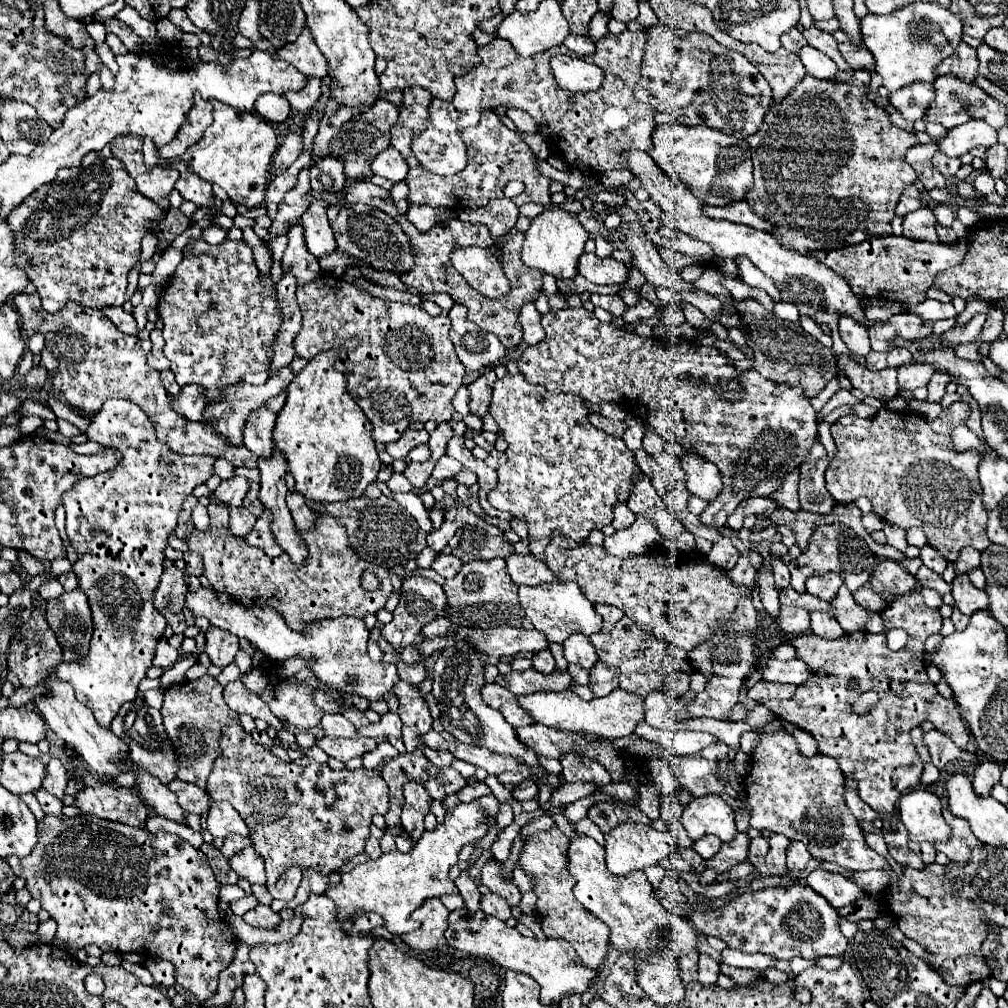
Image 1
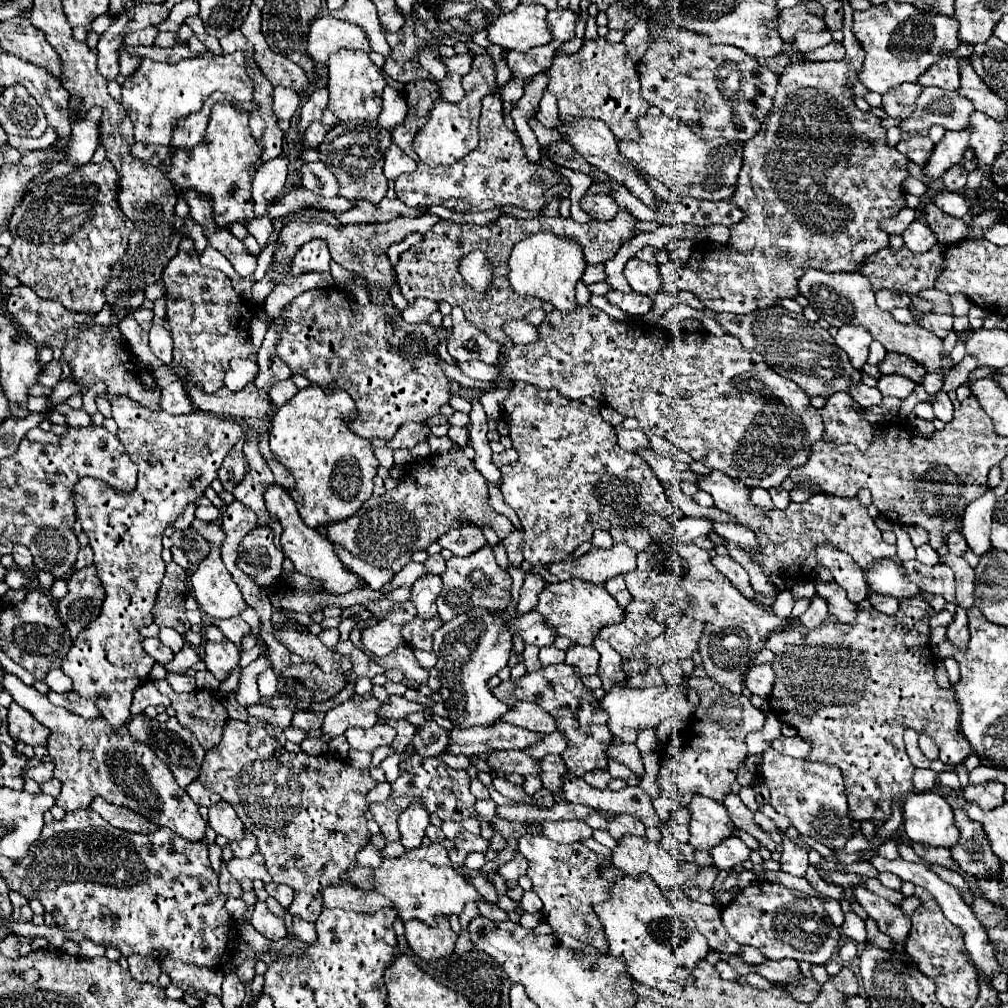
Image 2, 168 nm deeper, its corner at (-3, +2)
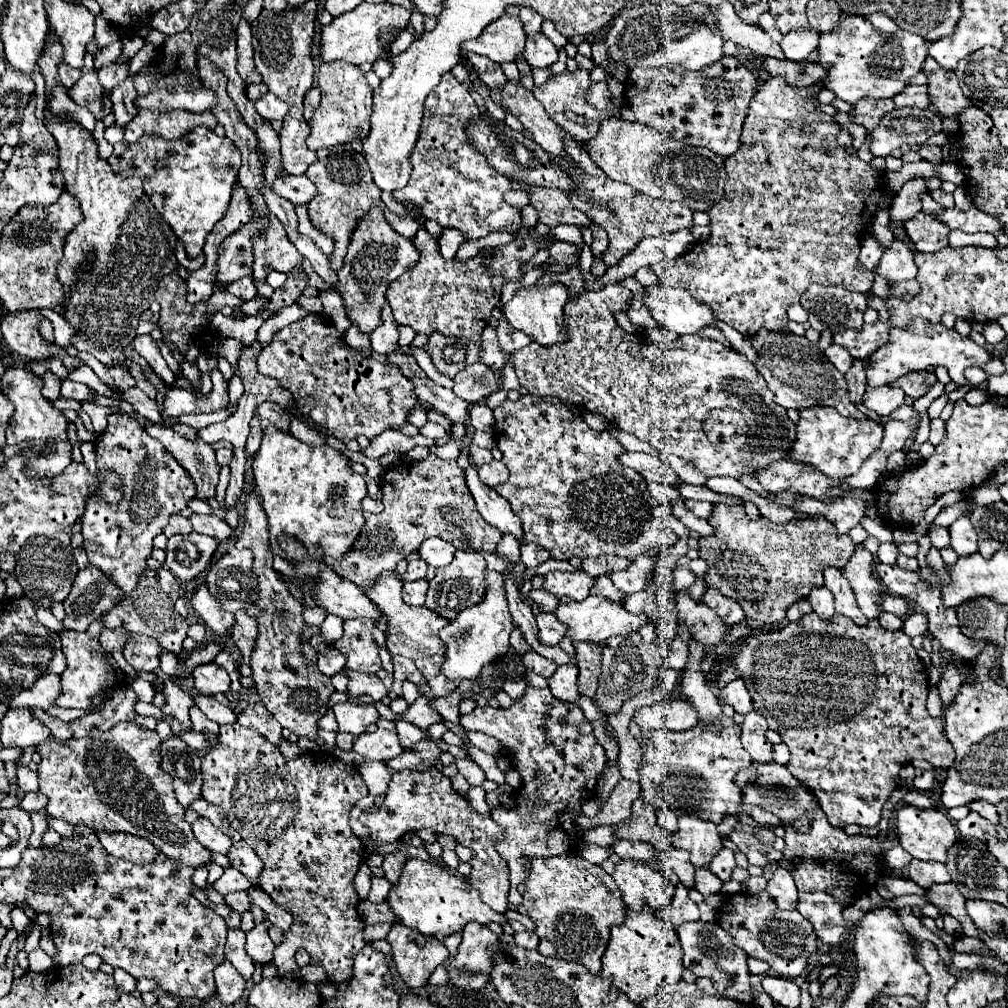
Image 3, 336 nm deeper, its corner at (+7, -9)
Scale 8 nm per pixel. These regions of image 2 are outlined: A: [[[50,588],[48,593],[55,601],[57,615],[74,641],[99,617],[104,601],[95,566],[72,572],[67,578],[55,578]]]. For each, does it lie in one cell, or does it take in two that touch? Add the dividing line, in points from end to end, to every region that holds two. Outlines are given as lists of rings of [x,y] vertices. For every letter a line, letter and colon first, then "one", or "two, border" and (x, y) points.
A: two, border (66, 578), (67, 592), (55, 602)

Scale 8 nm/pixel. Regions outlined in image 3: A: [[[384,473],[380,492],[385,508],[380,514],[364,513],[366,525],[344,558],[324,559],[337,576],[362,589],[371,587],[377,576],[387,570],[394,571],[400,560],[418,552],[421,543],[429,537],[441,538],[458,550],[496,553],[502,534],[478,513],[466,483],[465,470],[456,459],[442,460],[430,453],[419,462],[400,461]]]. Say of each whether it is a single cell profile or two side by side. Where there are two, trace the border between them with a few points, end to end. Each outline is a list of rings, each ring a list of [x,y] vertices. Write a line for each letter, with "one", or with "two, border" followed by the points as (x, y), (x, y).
A: one

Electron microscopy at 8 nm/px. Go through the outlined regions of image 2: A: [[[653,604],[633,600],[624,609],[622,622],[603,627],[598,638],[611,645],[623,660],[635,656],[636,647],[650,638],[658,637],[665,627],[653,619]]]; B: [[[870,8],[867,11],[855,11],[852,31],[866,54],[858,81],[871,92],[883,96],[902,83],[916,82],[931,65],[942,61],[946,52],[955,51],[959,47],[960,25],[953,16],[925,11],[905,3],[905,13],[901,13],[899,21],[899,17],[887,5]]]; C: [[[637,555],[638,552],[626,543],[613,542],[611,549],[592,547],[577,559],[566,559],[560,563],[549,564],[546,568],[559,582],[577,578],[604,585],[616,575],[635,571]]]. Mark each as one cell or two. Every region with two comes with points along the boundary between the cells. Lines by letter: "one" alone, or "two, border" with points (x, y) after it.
A: one
B: one
C: one

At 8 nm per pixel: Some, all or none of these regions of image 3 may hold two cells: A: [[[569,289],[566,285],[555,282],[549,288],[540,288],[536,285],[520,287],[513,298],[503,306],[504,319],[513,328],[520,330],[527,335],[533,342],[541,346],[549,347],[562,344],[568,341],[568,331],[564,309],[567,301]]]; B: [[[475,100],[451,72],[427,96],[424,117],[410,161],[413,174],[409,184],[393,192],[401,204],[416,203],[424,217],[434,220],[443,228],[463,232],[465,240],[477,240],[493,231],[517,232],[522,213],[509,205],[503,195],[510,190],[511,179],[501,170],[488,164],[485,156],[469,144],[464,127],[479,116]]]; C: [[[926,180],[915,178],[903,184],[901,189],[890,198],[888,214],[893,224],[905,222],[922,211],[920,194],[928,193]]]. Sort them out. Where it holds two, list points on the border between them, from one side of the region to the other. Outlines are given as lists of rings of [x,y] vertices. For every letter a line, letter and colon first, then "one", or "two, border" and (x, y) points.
A: one
B: one
C: one

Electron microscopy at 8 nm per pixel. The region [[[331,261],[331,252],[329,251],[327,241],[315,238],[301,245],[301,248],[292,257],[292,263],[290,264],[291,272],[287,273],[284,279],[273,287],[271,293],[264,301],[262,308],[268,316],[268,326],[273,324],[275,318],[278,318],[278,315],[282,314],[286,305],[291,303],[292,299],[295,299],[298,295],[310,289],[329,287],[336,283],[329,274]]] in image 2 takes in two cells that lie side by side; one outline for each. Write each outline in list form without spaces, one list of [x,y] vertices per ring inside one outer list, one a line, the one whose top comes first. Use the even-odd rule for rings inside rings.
[[[321,238],[311,239],[301,245],[292,257],[290,269],[293,277],[306,274],[307,271],[327,273],[331,265],[331,252],[327,241]]]
[[[307,271],[306,274],[300,274],[297,277],[293,277],[291,272],[287,273],[284,279],[273,287],[262,306],[268,316],[268,326],[273,324],[286,305],[298,295],[310,289],[329,287],[335,283],[329,272]]]

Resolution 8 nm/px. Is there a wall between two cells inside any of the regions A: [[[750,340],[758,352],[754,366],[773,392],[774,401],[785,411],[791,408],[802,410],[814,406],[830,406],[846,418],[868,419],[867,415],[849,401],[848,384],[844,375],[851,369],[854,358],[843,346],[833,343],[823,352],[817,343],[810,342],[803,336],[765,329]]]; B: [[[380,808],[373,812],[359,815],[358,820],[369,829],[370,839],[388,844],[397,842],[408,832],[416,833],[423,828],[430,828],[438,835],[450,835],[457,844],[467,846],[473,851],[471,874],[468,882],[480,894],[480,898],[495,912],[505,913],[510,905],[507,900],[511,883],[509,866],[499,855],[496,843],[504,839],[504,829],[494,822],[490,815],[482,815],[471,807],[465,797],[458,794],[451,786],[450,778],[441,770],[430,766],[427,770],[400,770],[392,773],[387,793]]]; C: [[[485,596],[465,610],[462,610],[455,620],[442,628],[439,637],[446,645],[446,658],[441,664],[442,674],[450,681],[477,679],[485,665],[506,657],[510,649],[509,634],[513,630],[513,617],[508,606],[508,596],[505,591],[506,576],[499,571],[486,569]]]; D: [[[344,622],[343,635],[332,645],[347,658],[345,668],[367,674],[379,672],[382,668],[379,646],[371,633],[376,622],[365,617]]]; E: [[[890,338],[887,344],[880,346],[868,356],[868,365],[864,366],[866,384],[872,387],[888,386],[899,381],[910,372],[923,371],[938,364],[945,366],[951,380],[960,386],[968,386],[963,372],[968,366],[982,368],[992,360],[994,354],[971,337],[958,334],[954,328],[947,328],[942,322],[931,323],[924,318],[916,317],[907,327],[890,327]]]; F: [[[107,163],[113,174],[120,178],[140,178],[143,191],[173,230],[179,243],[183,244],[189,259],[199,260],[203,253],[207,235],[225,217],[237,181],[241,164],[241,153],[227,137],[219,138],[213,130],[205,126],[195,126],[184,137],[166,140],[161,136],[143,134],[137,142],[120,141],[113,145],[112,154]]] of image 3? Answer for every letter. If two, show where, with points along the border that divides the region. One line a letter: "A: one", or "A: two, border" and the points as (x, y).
A: two, border (824, 352), (826, 358), (843, 375)
B: one
C: one
D: one
E: one
F: one

